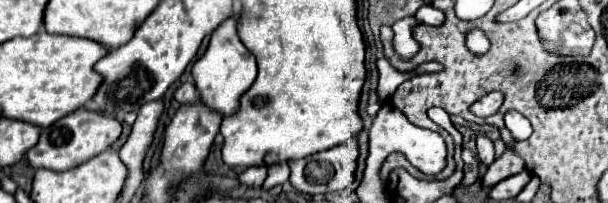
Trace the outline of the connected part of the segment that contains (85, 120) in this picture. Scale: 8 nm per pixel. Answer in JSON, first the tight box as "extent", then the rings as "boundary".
{"extent":[26,109,122,171],"boundary":[[[78,109],[78,113],[72,113],[70,117],[56,121],[54,125],[50,125],[50,129],[42,129],[38,145],[28,151],[26,159],[34,169],[44,167],[54,171],[66,171],[106,151],[112,143],[118,141],[120,135],[122,135],[122,123],[116,121],[114,117],[106,117],[102,113],[94,113],[88,109]]]}

